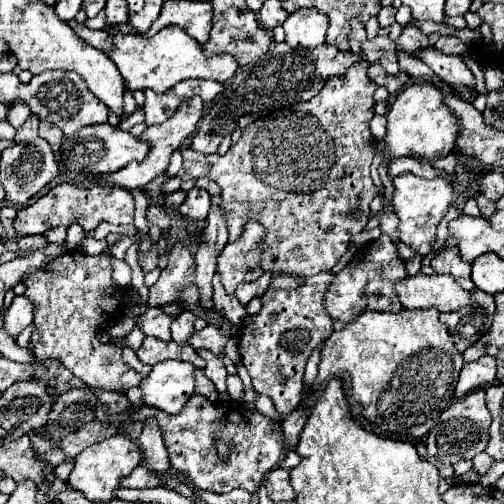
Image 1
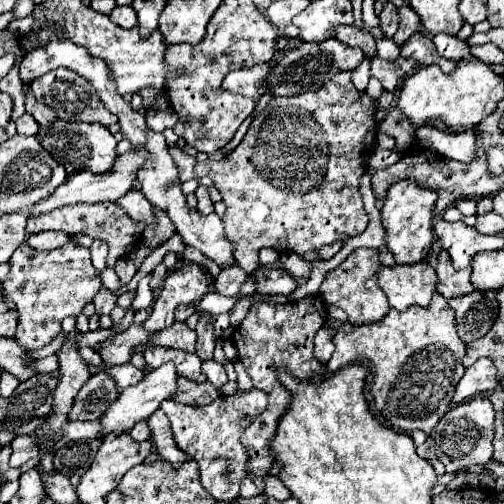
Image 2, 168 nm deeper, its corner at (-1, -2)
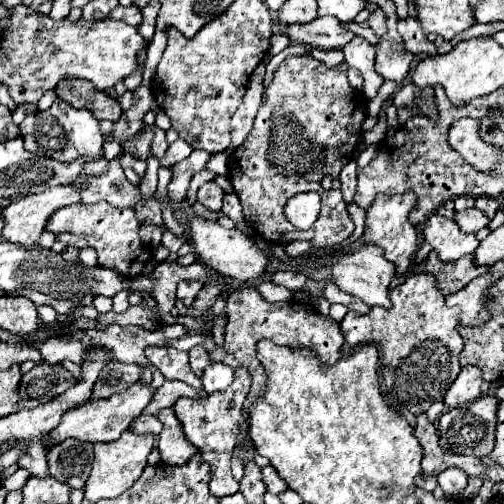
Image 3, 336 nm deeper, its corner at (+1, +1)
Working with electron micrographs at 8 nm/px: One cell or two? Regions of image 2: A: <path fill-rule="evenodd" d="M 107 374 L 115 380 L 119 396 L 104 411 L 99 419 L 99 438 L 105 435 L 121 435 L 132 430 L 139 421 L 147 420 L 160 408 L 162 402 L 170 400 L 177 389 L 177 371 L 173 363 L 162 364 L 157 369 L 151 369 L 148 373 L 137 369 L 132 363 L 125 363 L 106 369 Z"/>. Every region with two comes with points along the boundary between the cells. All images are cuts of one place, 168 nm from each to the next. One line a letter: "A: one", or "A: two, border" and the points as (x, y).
A: two, border (145, 373), (136, 384), (131, 384), (119, 392)

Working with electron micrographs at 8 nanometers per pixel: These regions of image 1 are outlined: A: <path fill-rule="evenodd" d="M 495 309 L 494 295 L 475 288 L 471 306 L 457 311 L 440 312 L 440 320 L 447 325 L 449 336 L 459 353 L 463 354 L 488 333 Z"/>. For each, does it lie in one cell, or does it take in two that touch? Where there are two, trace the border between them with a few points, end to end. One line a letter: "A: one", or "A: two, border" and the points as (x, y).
A: one

